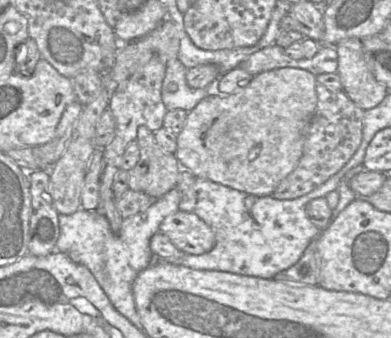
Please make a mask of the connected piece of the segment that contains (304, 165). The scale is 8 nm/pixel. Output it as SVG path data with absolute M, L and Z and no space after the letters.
M317 82L317 108L308 125L302 156L296 168L275 188L272 197L290 200L321 186L350 160L362 141L364 110L341 90L330 92Z

